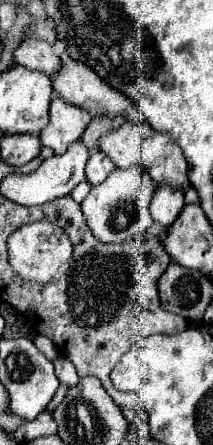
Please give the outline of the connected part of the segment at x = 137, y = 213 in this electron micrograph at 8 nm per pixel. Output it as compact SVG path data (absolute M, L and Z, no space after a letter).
M133 164L129 168L115 168L101 184L91 186L91 192L81 202L87 224L101 242L125 242L139 232L145 232L153 226L153 218L149 212L151 196L155 192L153 180L145 168L145 164Z

